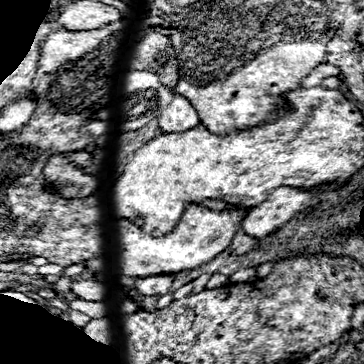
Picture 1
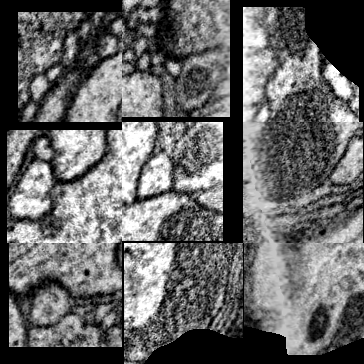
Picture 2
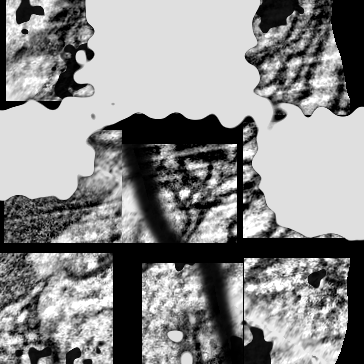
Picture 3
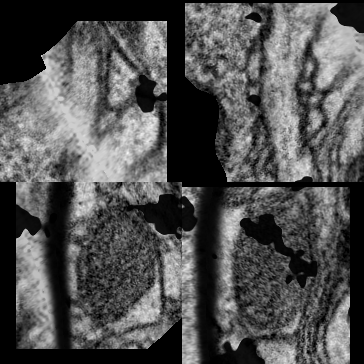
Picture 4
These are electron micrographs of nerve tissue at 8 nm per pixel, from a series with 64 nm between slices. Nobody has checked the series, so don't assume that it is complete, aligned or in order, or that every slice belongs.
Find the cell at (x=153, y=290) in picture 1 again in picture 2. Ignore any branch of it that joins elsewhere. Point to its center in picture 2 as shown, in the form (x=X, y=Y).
(x=108, y=45)

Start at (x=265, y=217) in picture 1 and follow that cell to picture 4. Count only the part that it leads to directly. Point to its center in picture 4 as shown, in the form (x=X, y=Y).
(x=123, y=77)

